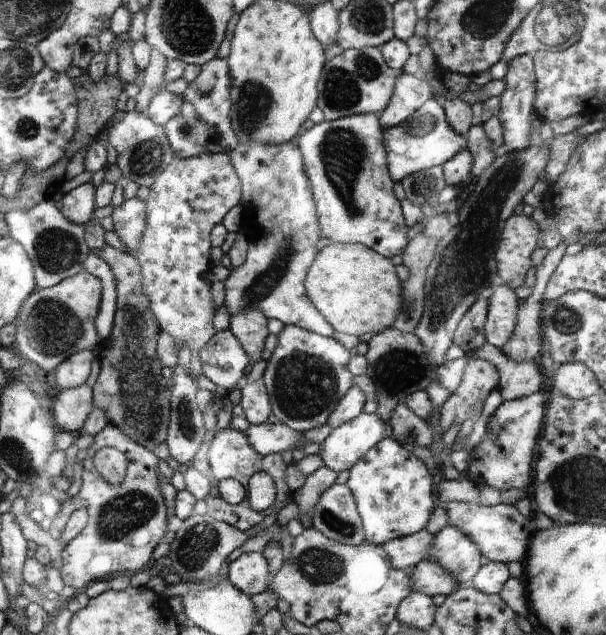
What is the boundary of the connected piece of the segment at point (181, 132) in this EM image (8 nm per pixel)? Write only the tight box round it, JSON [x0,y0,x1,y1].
[164,100,210,159]

